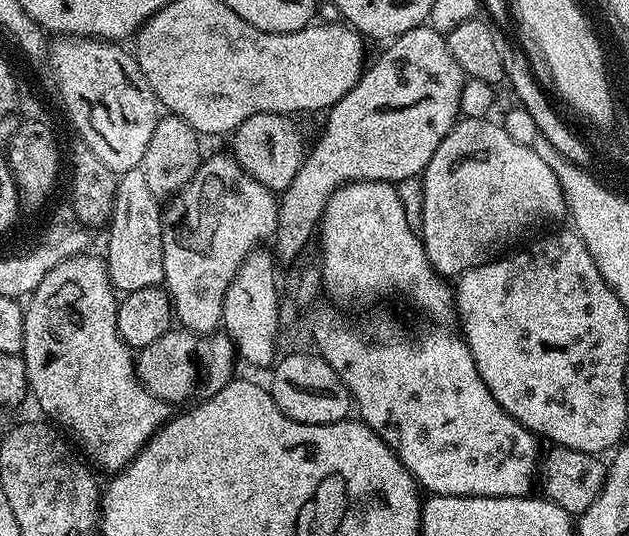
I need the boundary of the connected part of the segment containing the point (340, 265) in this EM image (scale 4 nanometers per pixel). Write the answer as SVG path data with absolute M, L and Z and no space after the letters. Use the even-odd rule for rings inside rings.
M355 180L337 188L328 198L320 221L322 254L320 269L322 288L332 296L342 296L348 300L360 300L366 296L382 296L385 292L399 292L407 296L422 312L431 316L431 321L446 322L451 319L454 294L449 284L428 262L428 254L422 245L421 235L410 228L405 220L404 206L395 185L383 180Z

